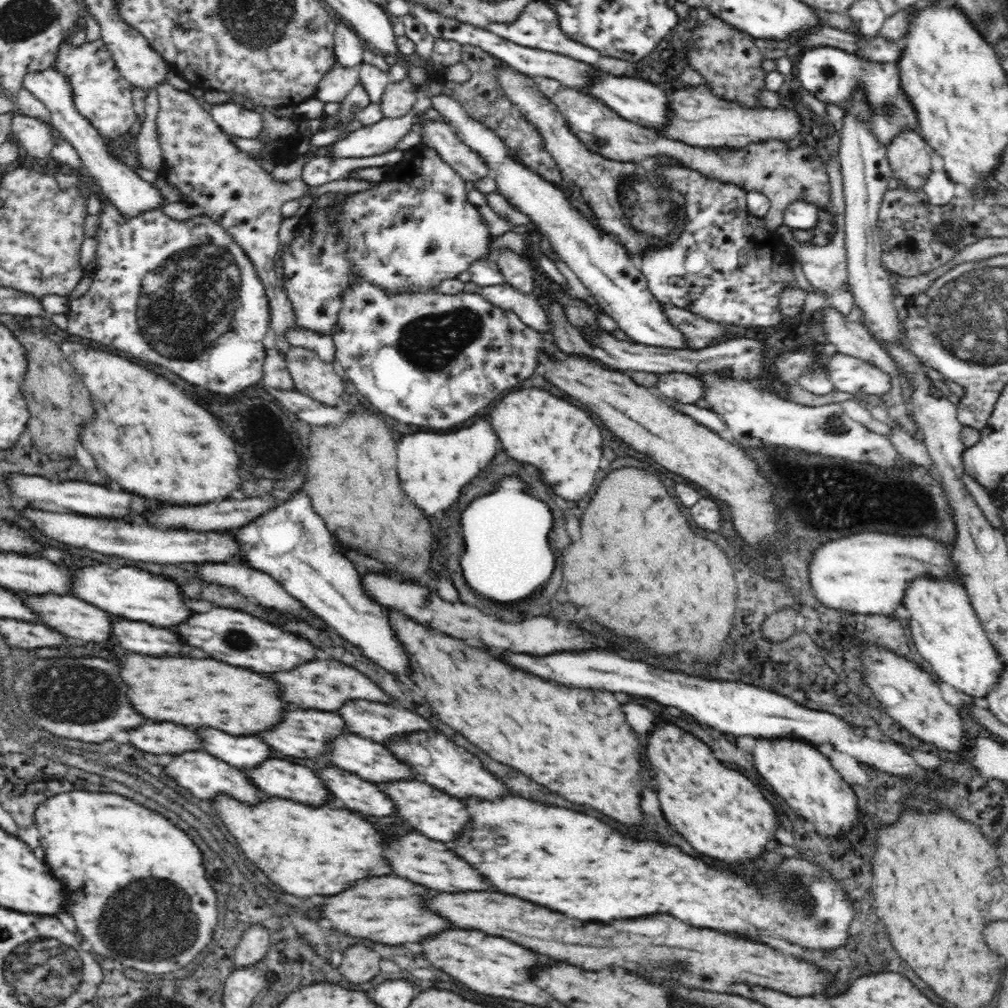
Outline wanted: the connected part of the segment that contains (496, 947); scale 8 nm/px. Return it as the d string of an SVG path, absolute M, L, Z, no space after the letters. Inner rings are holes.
M450 928L446 932L440 932L432 938L422 940L422 948L424 948L426 960L430 960L438 970L464 982L472 990L478 990L478 992L490 994L490 996L520 1000L526 1004L548 1006L546 1002L550 1000L550 996L546 992L542 992L538 986L530 984L532 980L528 976L528 970L542 962L536 960L536 954L532 954L530 950L526 950L518 944L512 944L510 940L486 936L484 932Z

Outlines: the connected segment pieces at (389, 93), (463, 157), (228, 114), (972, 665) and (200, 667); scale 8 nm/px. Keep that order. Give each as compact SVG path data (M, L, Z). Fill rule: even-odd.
M409 76L397 83L390 80L379 102L383 118L393 119L404 116L414 106L416 92L417 88Z
M426 120L420 124L419 134L422 145L434 148L465 182L476 183L491 177L486 164L460 141L448 123Z
M230 100L212 105L209 113L229 137L258 139L264 133L262 115L244 102Z
M916 578L910 588L906 590L904 606L910 612L910 629L914 643L920 655L932 666L934 672L942 681L952 685L958 690L973 697L985 697L998 687L1004 662L1000 658L996 648L986 635L972 606L970 597L963 584L952 582L952 580L930 580L930 578Z
M124 654L116 664L120 666L122 680L130 688L130 704L150 720L172 720L192 728L208 726L232 736L248 736L278 724L282 718L280 714L286 708L278 698L278 686L274 680L218 660Z

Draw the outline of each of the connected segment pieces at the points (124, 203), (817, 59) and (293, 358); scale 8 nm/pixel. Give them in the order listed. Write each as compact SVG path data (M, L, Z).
M54 68L43 71L27 72L23 76L22 87L29 90L50 111L52 126L60 132L66 141L72 144L82 161L84 175L88 175L100 185L103 194L110 199L110 203L118 208L126 217L135 217L140 213L161 210L167 204L160 191L150 182L144 181L122 161L108 152L104 139L98 131L85 119L75 107L70 83L66 77Z
M821 46L803 50L797 71L804 89L818 100L826 104L835 104L843 111L850 110L850 98L858 88L861 88L865 92L871 112L871 132L876 140L886 147L902 130L907 128L918 131L916 109L912 107L912 103L900 87L900 71L897 63L874 62L833 46Z
M292 347L284 355L295 390L319 403L335 406L344 394L344 380L332 363L302 347Z

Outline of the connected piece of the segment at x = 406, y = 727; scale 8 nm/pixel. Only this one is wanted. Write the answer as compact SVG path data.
M350 699L337 710L337 713L344 720L348 732L382 743L384 746L396 735L405 735L414 731L434 731L434 726L428 724L426 719L419 714L406 709L394 708L393 704Z

